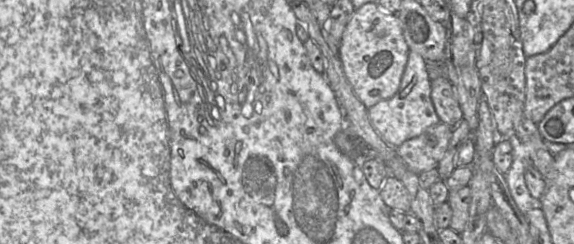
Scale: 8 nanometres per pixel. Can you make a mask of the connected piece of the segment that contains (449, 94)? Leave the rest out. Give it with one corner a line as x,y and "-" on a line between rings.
447,77
431,80
431,100
440,122
452,128
463,119
456,91

